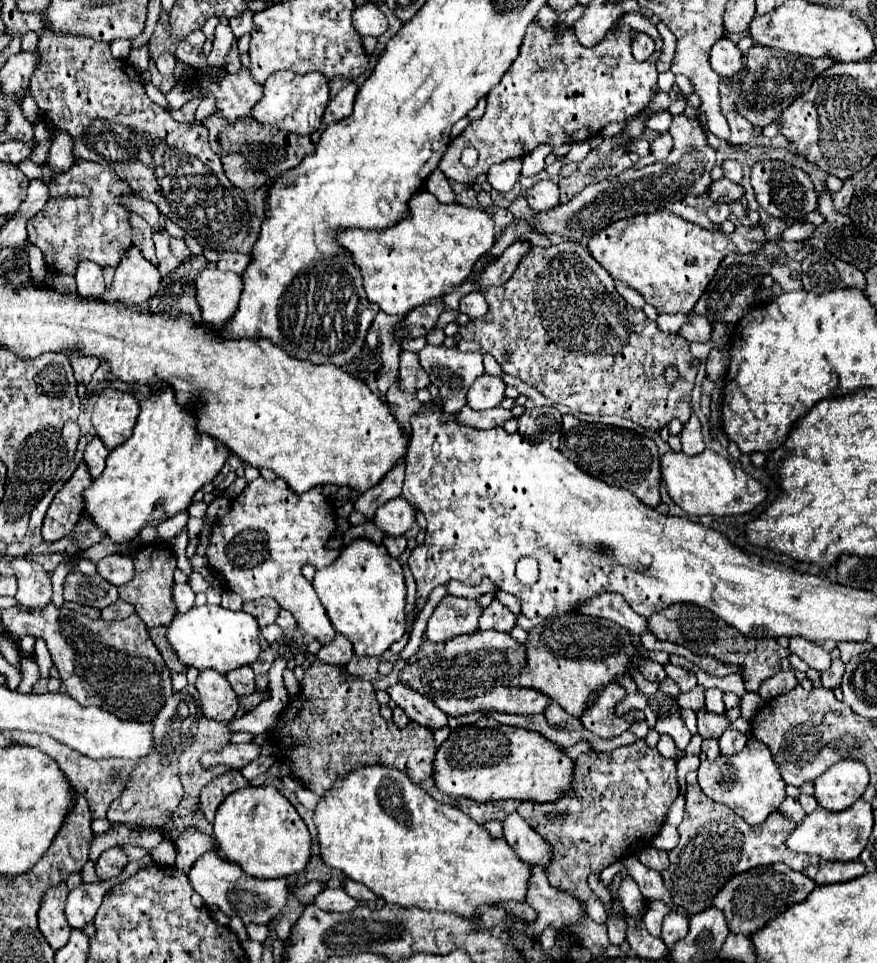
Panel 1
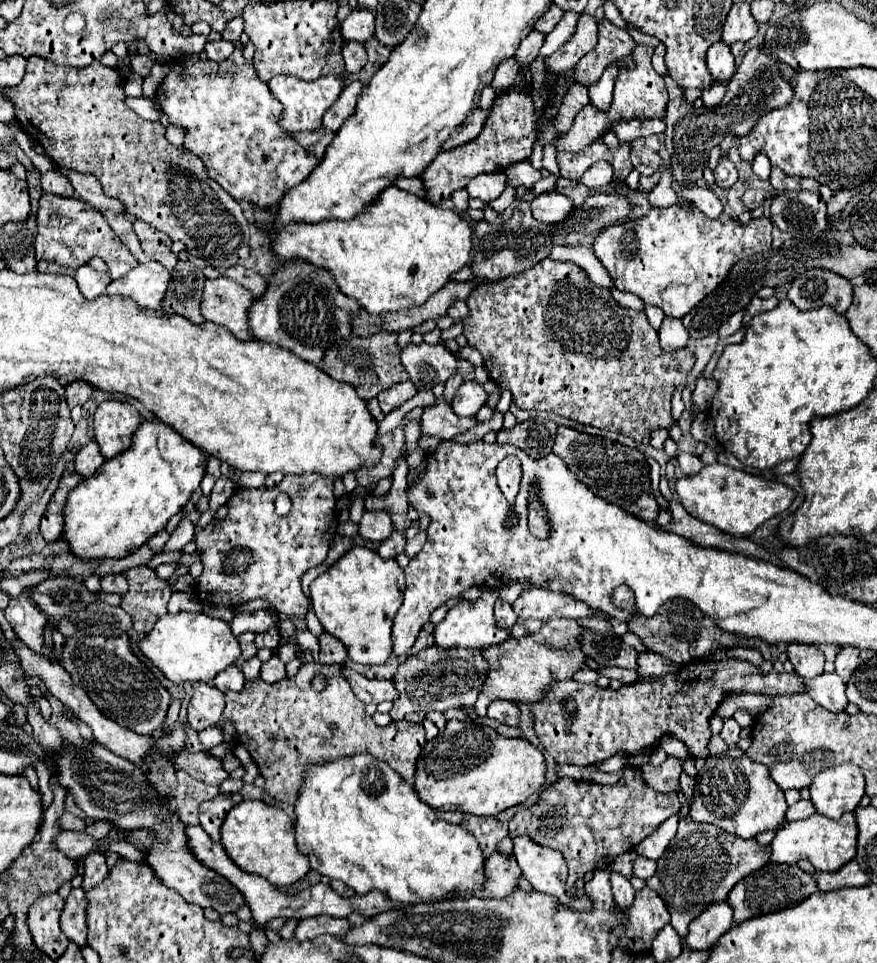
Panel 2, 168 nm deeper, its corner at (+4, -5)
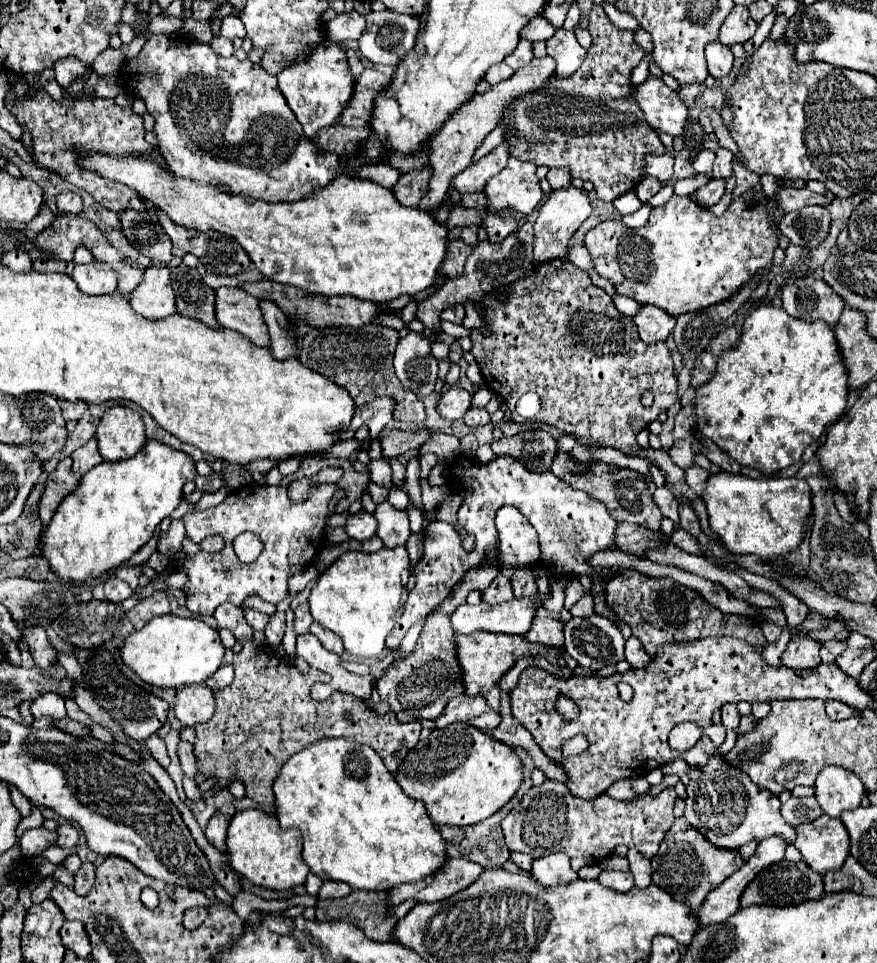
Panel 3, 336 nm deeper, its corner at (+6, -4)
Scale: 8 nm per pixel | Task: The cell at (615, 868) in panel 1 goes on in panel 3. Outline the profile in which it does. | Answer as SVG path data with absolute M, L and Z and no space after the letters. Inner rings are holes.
M563 852L557 854L549 854L543 858L533 860L531 866L531 876L535 876L535 880L543 886L559 886L559 884L569 884L571 880L577 878L577 874L571 870L569 860Z

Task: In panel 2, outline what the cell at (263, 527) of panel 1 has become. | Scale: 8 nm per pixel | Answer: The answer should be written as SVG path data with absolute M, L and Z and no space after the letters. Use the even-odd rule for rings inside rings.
M303 473L301 477L285 477L281 485L273 489L235 489L227 501L227 517L213 519L209 525L195 531L197 551L201 553L203 573L195 581L195 593L203 603L213 605L243 605L253 599L265 599L275 605L277 613L291 619L305 619L309 609L309 597L301 591L301 577L307 569L321 565L329 551L329 541L337 529L335 519L335 495L333 495L335 477L323 477L321 473ZM287 493L293 507L289 515L279 517L275 513L275 497Z

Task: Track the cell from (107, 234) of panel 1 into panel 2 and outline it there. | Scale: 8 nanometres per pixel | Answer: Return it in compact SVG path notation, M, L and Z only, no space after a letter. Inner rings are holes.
M45 193L39 201L39 215L37 215L37 239L35 239L35 257L43 261L57 261L67 267L81 267L91 257L101 257L113 279L127 275L133 267L137 267L135 257L129 249L115 237L113 229L107 225L99 211L87 209L87 203L73 197L65 199L59 195Z

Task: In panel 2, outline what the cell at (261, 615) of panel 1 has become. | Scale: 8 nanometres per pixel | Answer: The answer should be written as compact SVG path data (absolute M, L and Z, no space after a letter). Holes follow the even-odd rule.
M253 611L253 613L239 613L233 623L231 629L235 635L241 635L245 631L253 631L253 633L265 633L269 627L273 627L277 621L277 613L267 613L267 611Z

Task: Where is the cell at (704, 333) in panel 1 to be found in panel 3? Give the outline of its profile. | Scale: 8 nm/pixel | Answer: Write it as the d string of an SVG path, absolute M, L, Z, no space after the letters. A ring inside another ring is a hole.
M643 306L643 310L637 316L633 316L633 322L637 324L639 336L645 344L665 342L675 330L675 318L663 312L661 308L653 306Z

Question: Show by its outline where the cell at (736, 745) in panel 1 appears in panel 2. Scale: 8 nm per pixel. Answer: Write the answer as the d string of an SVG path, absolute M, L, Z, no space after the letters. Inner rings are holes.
M731 717L731 719L725 721L725 725L723 725L723 729L721 729L721 737L723 737L729 745L735 745L735 743L739 741L739 731L741 731L739 723Z

